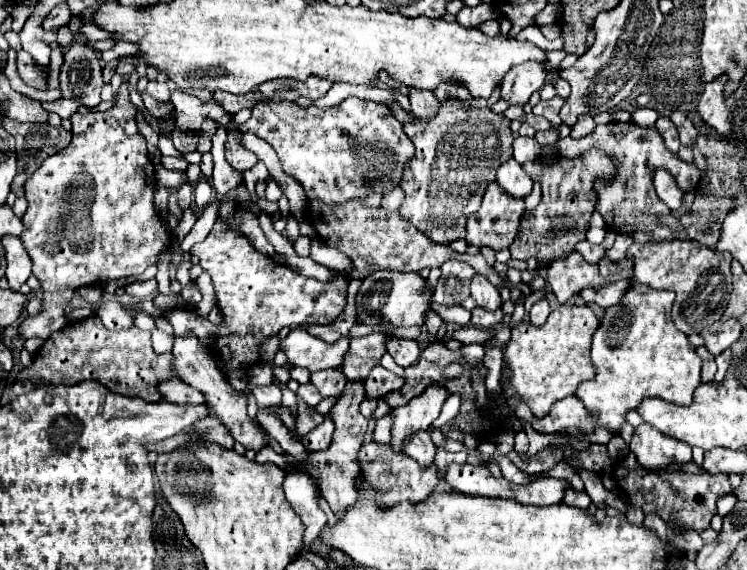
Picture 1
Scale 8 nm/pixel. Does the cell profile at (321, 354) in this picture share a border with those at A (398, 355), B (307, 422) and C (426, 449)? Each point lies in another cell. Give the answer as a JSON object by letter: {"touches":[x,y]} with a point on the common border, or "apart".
{"A":"apart","B":"apart","C":"apart"}

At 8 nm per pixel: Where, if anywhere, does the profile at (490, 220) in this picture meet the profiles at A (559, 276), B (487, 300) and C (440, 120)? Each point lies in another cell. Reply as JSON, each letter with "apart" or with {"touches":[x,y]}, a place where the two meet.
{"A":"apart","B":"apart","C":{"touches":[477,209]}}

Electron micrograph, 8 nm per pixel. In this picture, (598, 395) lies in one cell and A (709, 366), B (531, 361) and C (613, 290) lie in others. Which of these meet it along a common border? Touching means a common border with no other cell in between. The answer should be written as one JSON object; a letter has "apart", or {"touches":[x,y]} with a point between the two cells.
{"A":{"touches":[701,363]},"B":{"touches":[590,359]},"C":{"touches":[620,298]}}

